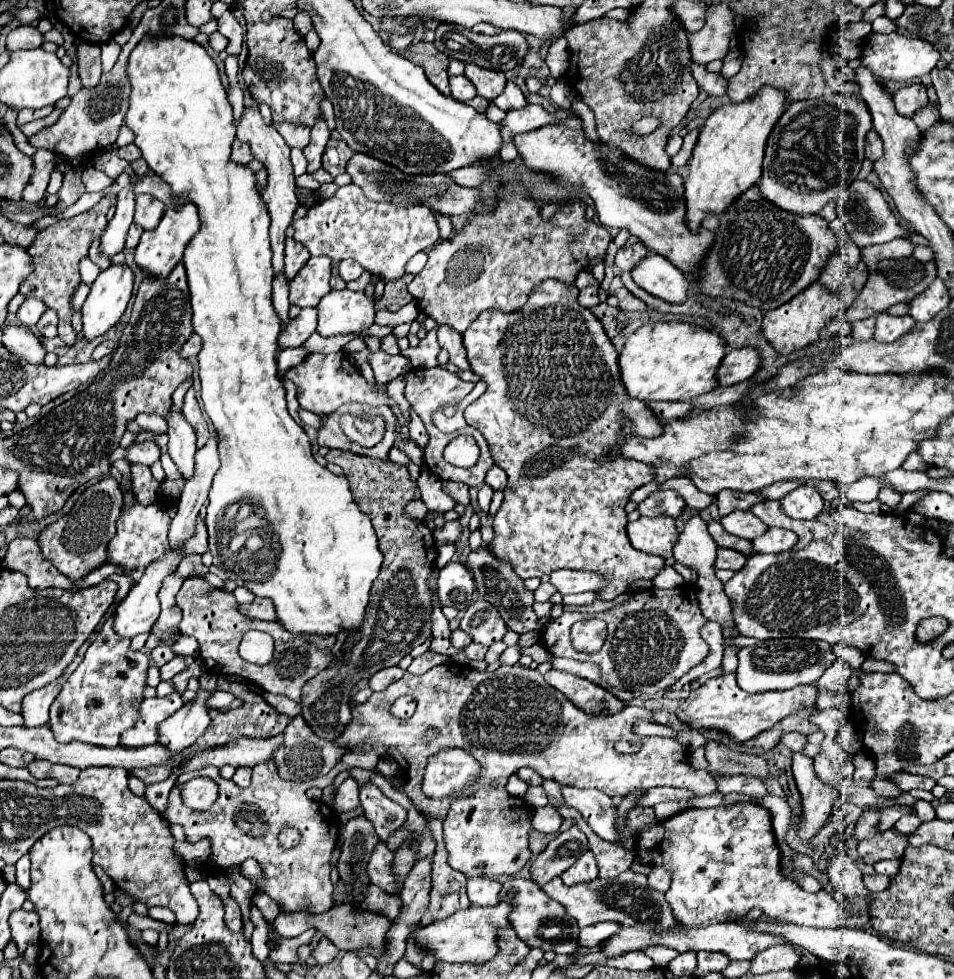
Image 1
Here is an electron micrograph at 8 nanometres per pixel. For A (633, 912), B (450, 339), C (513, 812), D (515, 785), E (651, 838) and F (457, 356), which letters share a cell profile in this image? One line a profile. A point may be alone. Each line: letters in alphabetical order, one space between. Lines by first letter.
A
B F
C
D
E

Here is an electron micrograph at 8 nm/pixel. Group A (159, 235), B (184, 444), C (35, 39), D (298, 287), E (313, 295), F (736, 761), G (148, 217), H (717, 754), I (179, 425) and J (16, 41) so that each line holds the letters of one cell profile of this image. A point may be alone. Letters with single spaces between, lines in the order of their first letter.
A
B I
C J
D E
F H
G

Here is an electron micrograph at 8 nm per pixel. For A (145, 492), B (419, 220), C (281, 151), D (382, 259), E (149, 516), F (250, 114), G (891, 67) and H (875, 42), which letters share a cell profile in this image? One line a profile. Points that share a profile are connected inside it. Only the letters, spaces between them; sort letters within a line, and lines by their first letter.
A
B D
C F
E
G H

